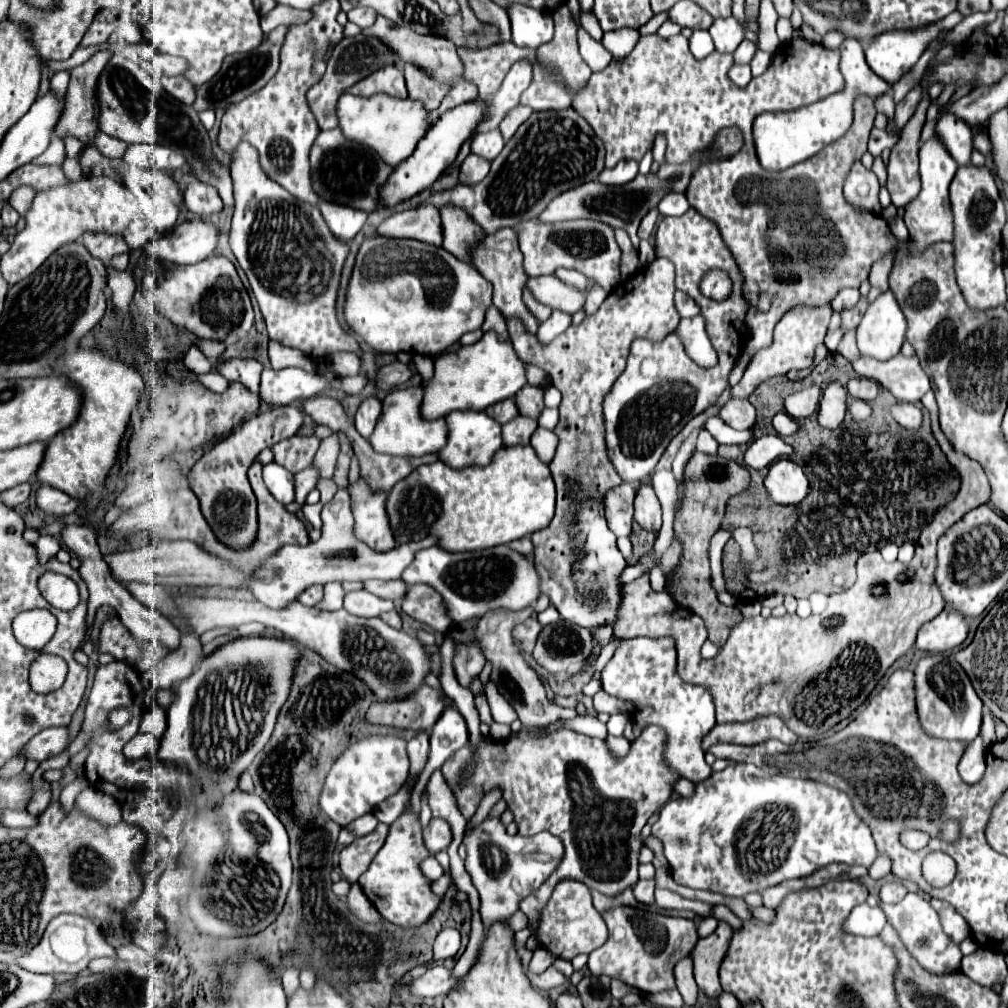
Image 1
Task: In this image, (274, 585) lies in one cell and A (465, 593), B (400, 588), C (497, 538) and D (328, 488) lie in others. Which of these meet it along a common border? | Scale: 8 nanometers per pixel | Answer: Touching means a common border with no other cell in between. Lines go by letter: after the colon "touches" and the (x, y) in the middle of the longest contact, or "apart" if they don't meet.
A: touches (414, 558)
B: touches (382, 579)
C: touches (431, 536)
D: touches (331, 497)

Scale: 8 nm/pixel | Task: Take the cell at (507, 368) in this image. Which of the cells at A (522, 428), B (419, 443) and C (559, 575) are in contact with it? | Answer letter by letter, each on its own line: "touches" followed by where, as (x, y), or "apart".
A: apart
B: touches (420, 407)
C: touches (517, 353)

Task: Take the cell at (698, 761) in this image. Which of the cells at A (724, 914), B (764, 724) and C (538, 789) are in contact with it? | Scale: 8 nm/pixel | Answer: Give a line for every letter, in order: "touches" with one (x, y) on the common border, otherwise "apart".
A: apart
B: touches (703, 737)
C: touches (663, 748)

